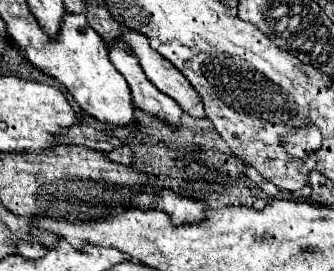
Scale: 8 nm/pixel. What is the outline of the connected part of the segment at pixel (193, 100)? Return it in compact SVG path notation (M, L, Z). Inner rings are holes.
M122 27L122 39L134 49L136 59L140 61L146 77L152 81L154 87L158 87L162 93L172 97L182 107L182 111L188 113L190 117L194 117L194 119L206 117L204 103L202 103L198 91L170 61L166 61L160 53L156 53L150 47L150 43L144 35Z

